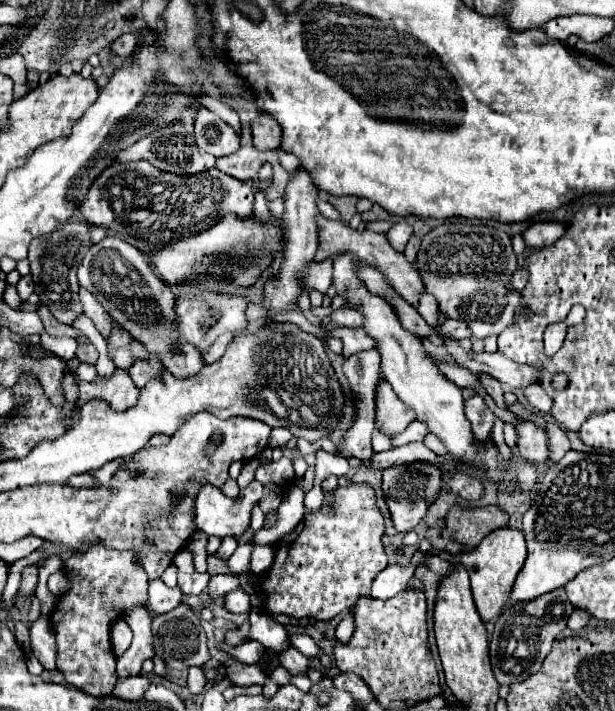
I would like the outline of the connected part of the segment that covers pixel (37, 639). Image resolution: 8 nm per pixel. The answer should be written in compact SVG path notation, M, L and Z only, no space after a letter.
M43 615L35 623L31 623L31 651L45 669L55 669L55 635L49 619Z

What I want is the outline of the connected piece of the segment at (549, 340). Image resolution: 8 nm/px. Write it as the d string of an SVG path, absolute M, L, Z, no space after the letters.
M565 322L549 325L544 332L544 348L546 355L553 356L560 349L564 342L567 331Z

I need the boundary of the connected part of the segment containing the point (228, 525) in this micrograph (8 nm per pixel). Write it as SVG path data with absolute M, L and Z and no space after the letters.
M259 481L249 483L241 491L239 499L231 499L231 497L223 495L221 489L217 489L213 485L203 485L199 495L197 495L197 501L195 501L195 525L197 525L199 531L203 531L207 535L215 535L215 537L221 537L221 539L231 535L231 537L239 539L249 529L253 505L259 503L261 495L263 495L263 485Z

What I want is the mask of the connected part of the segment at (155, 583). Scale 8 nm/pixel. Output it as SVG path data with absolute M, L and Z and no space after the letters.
M161 579L149 581L149 611L171 611L181 603L181 597L179 587L169 589Z

